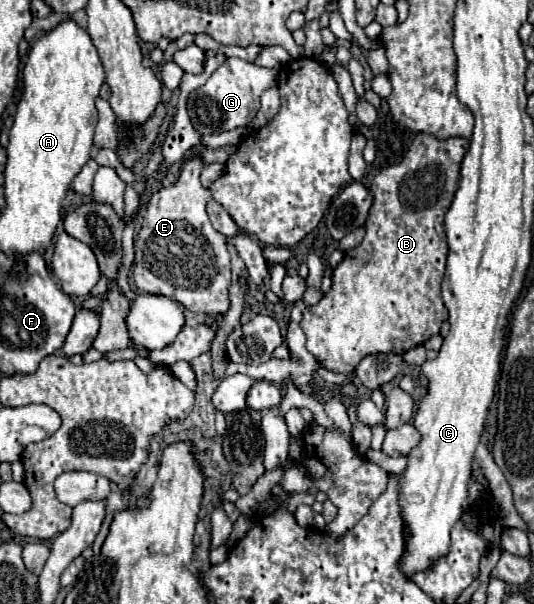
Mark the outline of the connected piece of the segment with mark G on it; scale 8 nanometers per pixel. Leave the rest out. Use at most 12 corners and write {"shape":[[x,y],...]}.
{"shape":[[228,57],[188,97],[202,135],[252,123],[276,69]]}

